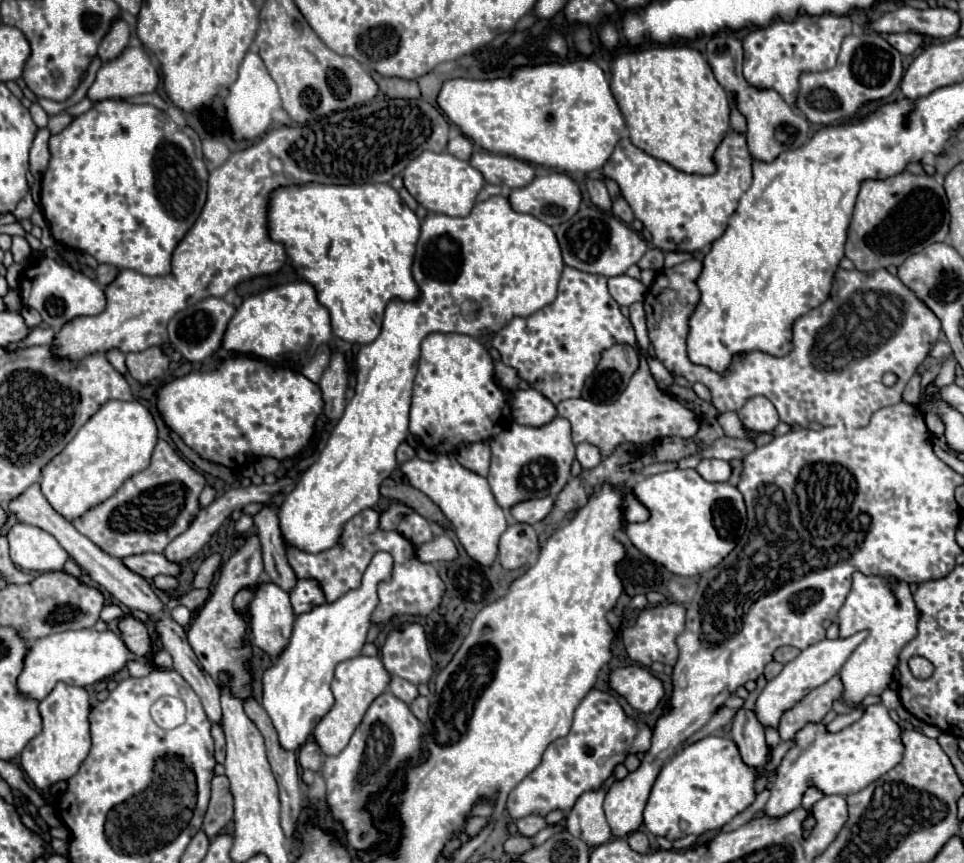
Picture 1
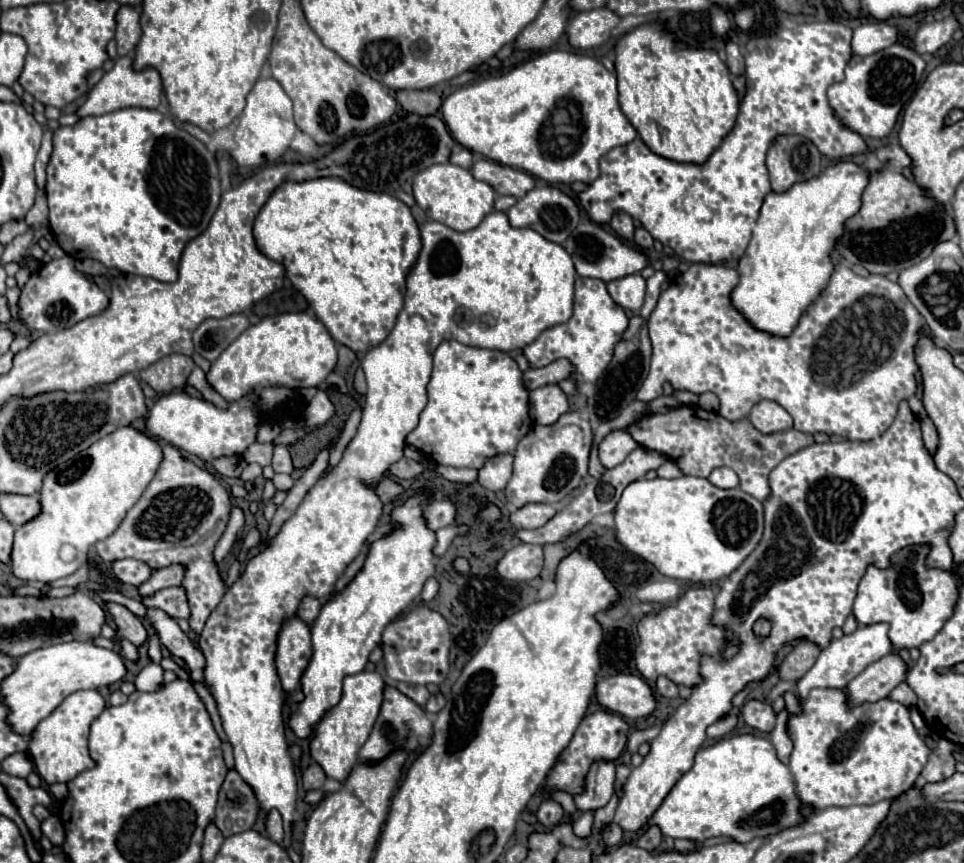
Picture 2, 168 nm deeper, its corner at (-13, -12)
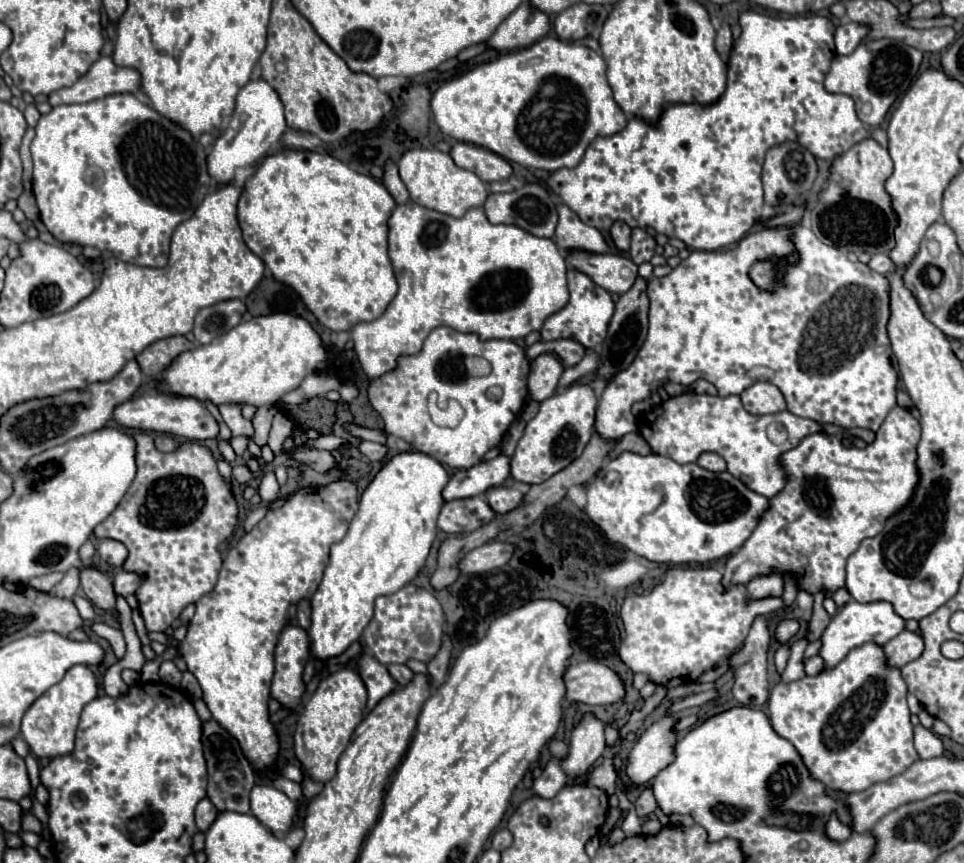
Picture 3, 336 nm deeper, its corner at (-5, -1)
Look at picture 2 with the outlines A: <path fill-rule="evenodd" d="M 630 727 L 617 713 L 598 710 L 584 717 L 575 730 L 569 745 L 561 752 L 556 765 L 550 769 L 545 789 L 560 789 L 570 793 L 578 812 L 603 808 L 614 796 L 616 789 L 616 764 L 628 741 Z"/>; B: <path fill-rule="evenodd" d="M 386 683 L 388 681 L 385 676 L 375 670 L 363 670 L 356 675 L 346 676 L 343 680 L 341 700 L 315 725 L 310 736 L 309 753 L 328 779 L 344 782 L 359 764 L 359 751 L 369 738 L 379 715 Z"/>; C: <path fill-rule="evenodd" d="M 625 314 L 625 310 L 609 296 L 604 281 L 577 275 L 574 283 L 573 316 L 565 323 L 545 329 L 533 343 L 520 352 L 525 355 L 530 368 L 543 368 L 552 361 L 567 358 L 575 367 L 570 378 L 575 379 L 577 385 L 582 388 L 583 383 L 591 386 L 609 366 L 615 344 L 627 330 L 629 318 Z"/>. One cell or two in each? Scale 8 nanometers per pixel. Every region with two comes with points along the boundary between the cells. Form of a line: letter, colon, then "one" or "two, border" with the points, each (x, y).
A: two, border (614, 761), (607, 759), (595, 760), (582, 779), (582, 788), (572, 796)
B: one
C: one

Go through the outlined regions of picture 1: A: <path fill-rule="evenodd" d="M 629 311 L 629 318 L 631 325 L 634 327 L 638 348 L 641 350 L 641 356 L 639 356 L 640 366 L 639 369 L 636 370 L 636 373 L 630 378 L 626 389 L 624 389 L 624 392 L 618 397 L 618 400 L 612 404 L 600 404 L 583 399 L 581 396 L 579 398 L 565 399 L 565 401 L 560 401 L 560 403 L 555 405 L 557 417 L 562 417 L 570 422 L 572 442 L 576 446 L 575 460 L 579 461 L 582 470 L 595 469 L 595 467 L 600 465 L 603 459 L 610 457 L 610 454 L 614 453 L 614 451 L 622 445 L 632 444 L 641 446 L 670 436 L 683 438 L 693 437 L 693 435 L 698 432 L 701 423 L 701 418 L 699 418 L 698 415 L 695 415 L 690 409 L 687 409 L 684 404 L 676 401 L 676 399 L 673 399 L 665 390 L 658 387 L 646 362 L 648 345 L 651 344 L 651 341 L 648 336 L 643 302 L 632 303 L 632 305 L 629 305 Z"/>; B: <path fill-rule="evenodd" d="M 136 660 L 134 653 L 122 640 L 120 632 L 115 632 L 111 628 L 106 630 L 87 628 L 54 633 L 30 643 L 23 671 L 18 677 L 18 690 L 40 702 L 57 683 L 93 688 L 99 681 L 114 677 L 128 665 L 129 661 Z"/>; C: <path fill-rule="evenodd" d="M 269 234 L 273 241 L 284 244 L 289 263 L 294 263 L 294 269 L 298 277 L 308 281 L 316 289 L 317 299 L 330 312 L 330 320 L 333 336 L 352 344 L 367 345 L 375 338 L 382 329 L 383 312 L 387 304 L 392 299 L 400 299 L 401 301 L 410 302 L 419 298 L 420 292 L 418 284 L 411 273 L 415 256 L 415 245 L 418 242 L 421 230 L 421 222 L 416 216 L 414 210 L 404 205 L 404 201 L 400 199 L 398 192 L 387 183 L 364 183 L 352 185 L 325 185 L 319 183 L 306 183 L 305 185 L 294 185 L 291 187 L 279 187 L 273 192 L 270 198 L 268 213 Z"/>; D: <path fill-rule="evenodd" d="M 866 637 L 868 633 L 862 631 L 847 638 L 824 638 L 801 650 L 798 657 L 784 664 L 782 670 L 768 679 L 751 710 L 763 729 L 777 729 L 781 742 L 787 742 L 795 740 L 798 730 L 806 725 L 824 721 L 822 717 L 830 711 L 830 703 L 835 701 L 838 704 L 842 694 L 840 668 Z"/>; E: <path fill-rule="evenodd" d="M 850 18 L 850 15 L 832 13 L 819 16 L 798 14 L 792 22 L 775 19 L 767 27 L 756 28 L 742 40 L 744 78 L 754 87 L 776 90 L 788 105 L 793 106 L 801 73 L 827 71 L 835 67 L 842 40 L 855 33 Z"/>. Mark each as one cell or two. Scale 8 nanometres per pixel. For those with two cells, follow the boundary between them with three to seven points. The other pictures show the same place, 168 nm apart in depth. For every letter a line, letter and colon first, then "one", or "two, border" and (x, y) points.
A: two, border (576, 446), (580, 442), (590, 442), (599, 451), (602, 459)
B: one
C: one
D: two, border (838, 674), (836, 673), (822, 684), (812, 688), (780, 718), (777, 728)
E: one

